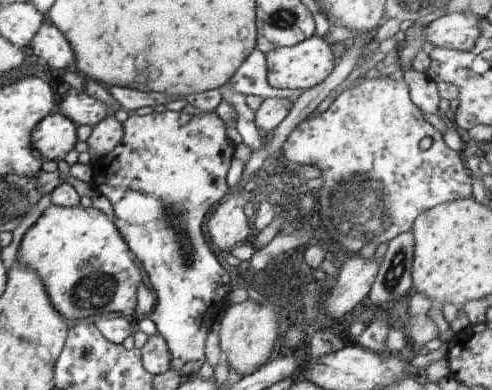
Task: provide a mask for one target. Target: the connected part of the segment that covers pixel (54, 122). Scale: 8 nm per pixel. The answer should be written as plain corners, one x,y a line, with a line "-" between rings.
61,112
50,113
32,130
32,146
43,160
60,161
78,142
78,127

